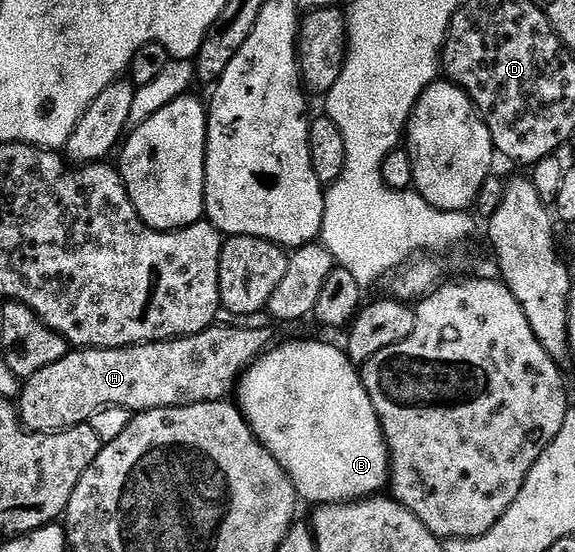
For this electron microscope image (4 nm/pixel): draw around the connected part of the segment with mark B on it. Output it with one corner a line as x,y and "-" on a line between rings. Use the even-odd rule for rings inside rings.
286,342
283,346
274,346
258,355
246,370
242,371
241,377
236,383
238,399
236,405
250,426
251,433
257,438
258,443
273,458
282,465
282,471
294,486
294,493
303,503
314,502
315,507
336,504
337,502
356,502
359,498
368,498
379,493
381,486
385,487
388,482
388,451
386,441
382,435
382,429
374,415
372,404
368,400
365,388
362,387
362,379
355,363
346,356
346,351
341,345
329,346
326,342

